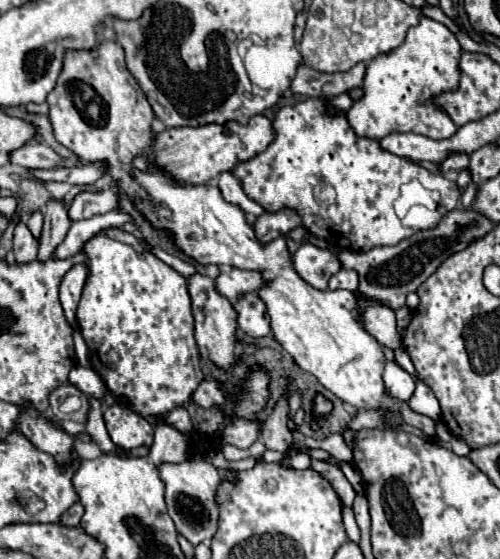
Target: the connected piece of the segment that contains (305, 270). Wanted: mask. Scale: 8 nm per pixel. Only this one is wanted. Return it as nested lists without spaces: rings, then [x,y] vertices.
[[[309,242],[293,254],[293,264],[297,274],[317,290],[327,290],[329,278],[341,270],[341,262],[335,252],[321,250]]]

